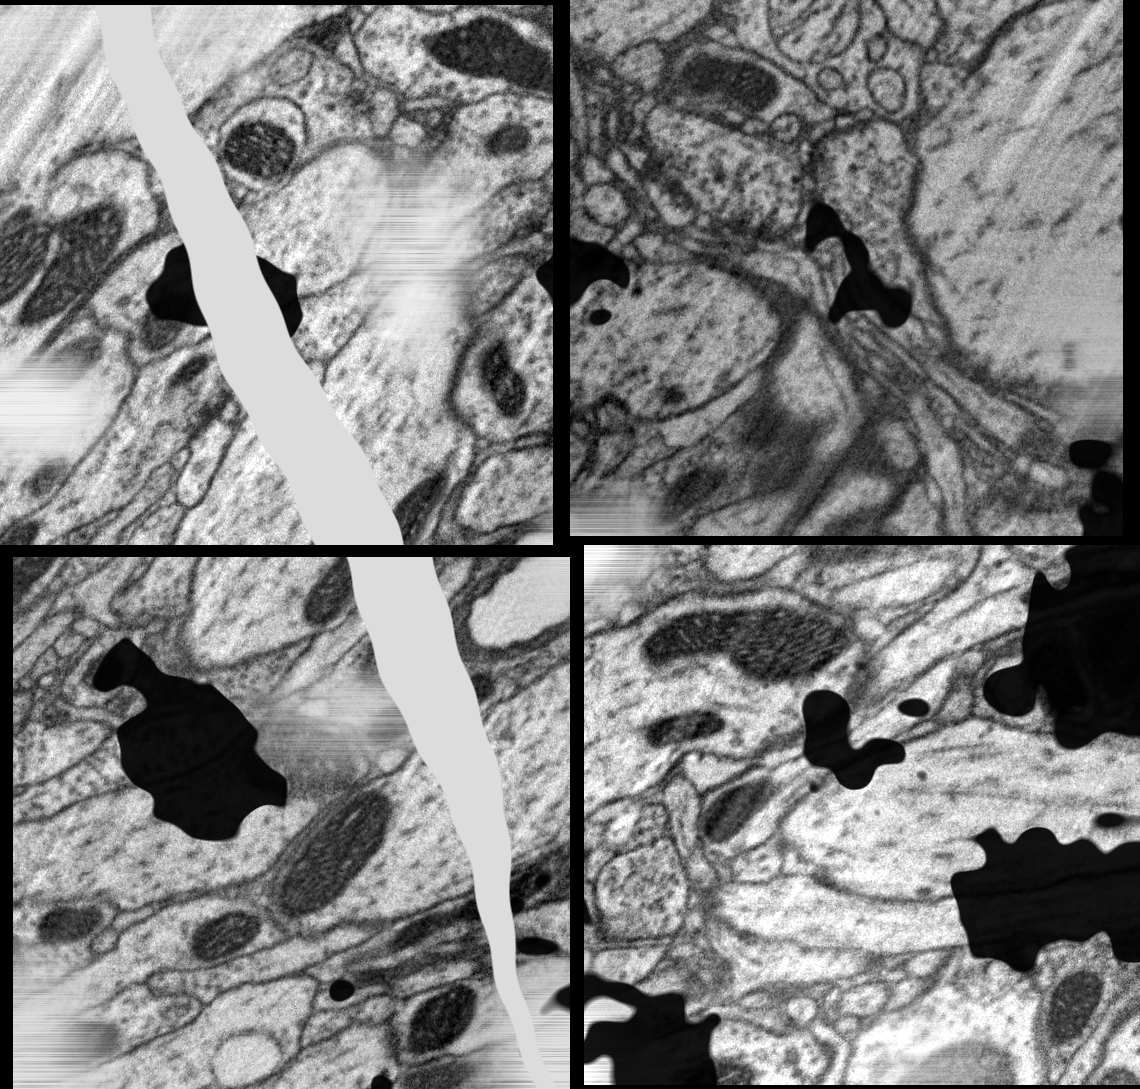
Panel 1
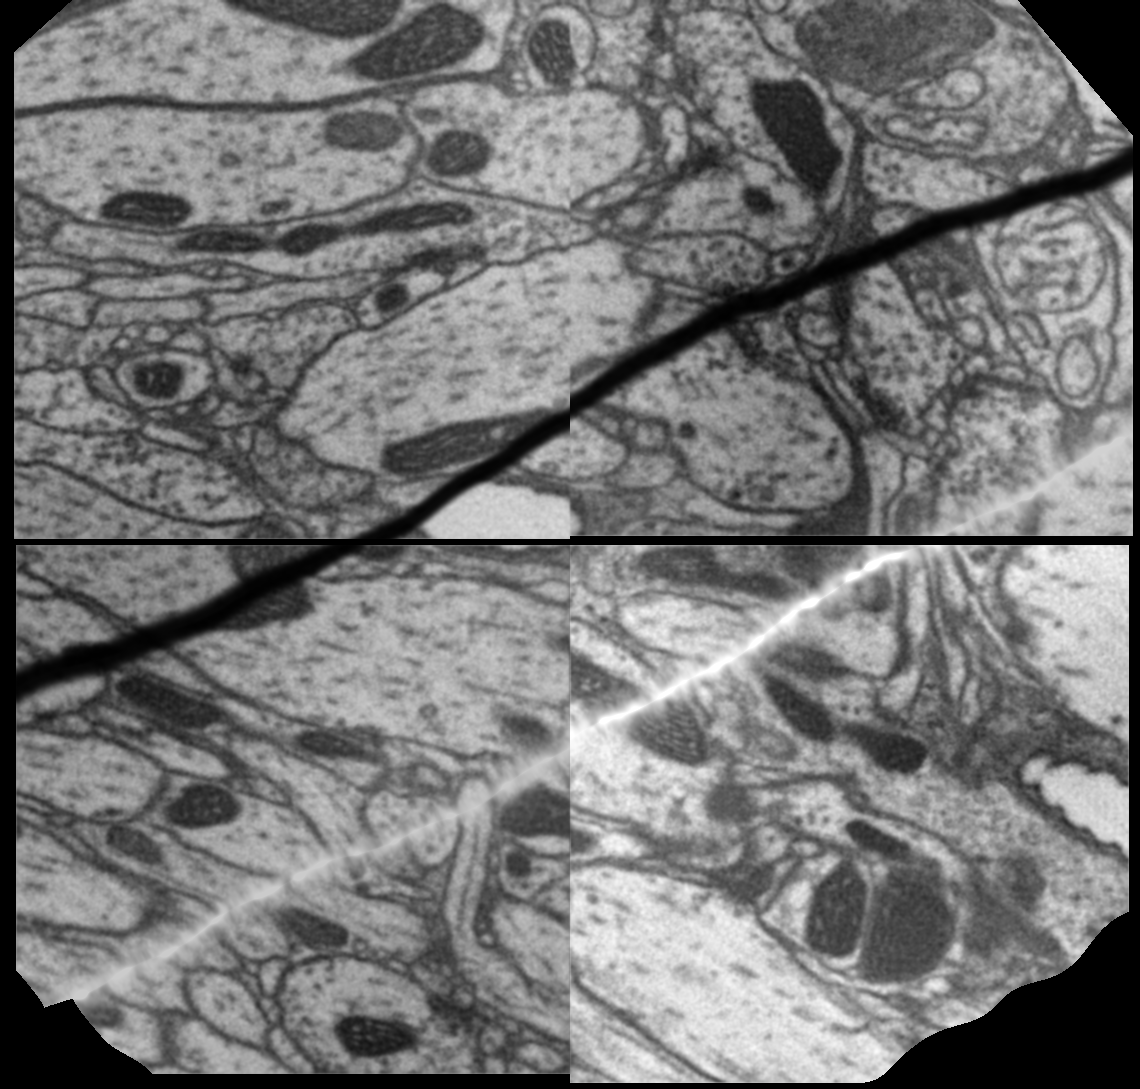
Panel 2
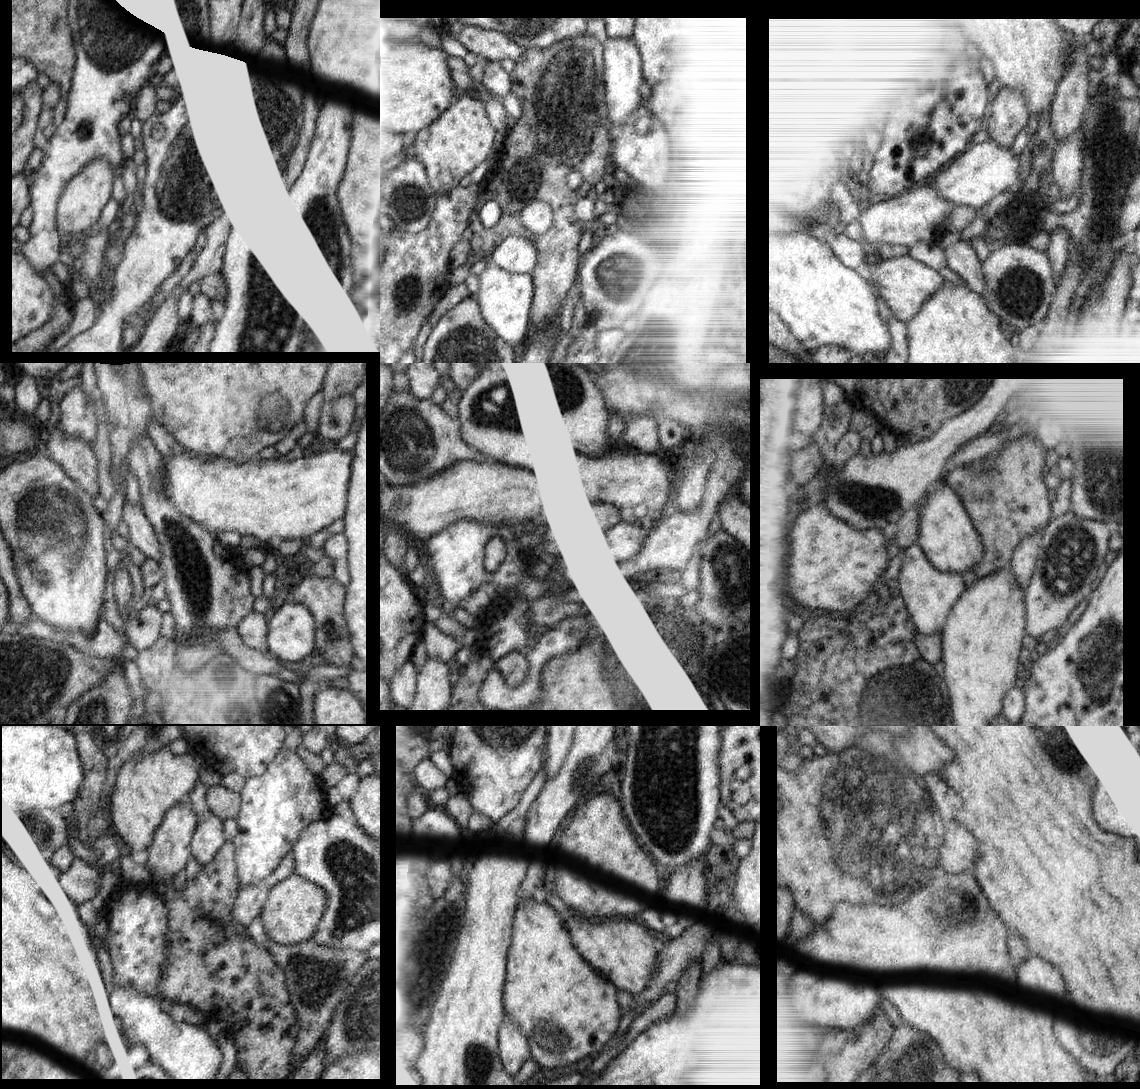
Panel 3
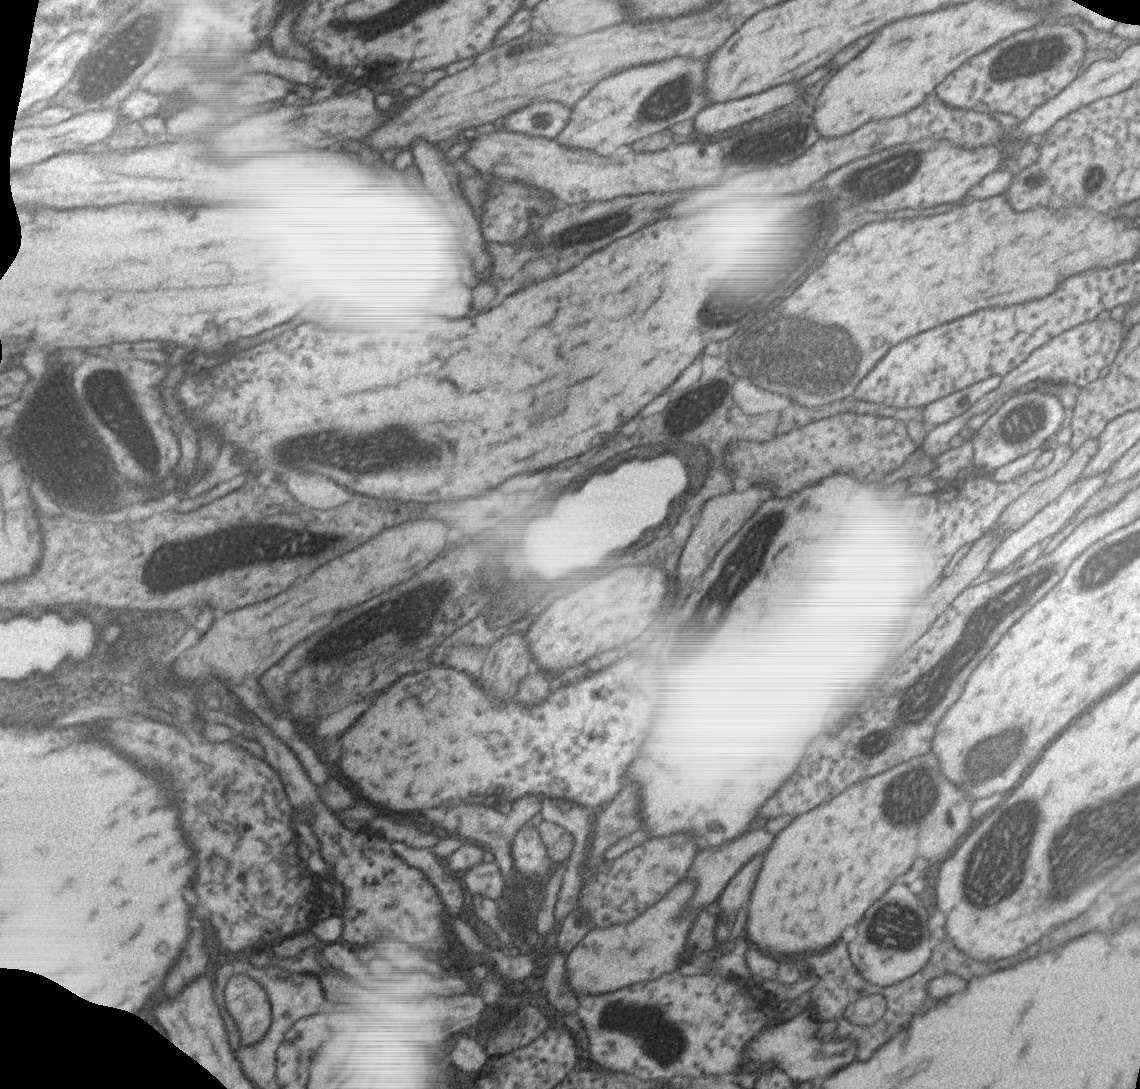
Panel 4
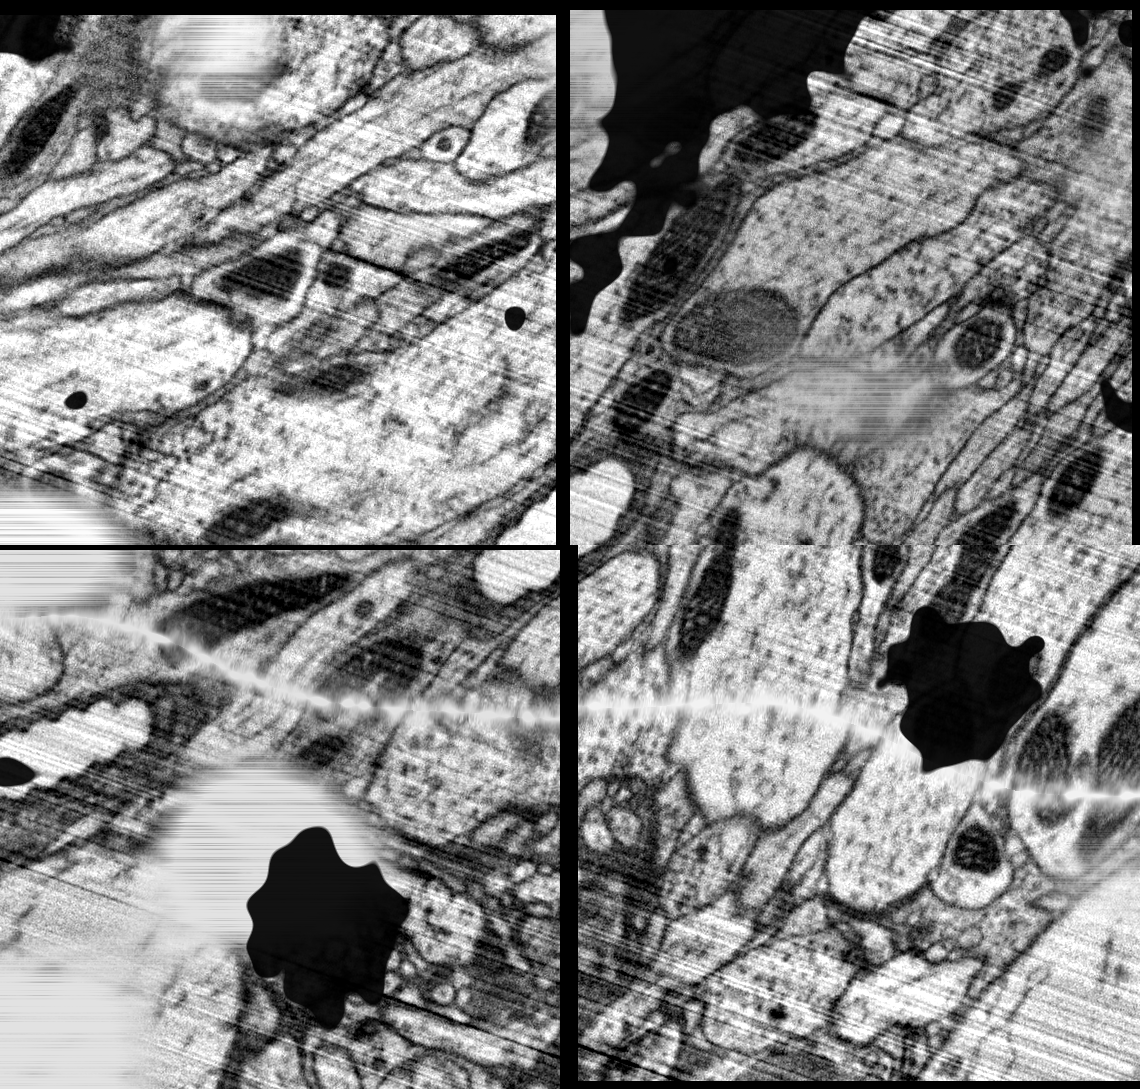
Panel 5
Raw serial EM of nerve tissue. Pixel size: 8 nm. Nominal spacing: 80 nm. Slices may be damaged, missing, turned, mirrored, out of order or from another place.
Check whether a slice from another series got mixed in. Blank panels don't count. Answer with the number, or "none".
3

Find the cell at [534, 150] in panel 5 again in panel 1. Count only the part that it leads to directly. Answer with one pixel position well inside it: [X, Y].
[456, 1018]

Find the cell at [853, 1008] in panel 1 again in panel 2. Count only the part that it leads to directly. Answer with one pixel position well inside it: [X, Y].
[546, 1059]

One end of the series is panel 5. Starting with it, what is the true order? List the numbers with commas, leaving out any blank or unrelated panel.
5, 4, 2, 1

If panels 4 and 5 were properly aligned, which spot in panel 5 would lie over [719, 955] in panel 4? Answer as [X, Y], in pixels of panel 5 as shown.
[810, 914]

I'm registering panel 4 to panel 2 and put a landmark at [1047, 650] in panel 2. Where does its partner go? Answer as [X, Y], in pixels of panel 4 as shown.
[112, 741]

